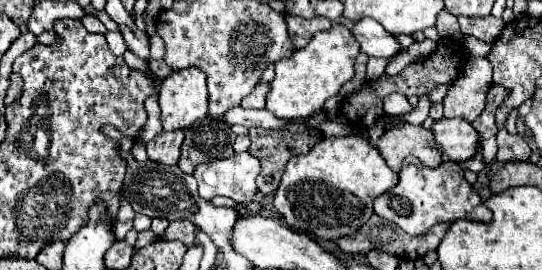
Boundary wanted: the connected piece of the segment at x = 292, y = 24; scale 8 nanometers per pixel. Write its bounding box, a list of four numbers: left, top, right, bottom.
[287,16,333,50]

